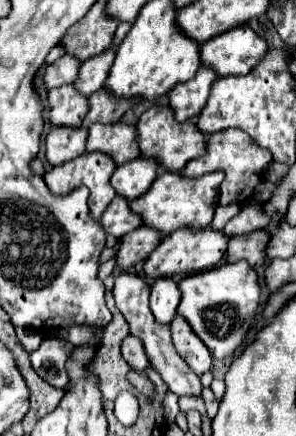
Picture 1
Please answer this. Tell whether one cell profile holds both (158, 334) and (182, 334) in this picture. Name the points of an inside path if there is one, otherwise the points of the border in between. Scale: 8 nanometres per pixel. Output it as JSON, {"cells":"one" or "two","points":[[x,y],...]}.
{"cells":"two","points":[[170,325],[172,341],[176,351],[189,365],[189,368],[195,374],[200,375]]}

